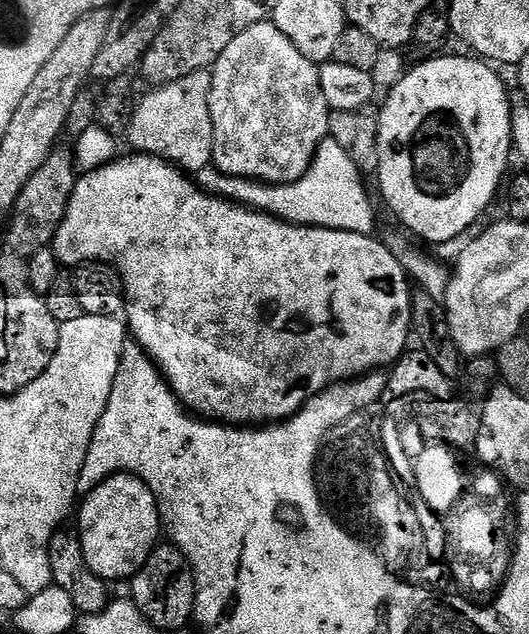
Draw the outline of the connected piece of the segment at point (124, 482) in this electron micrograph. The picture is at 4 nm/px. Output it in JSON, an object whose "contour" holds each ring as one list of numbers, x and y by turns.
{"contour":[[116,474,105,477,87,494,88,499,85,502,83,499,78,506,78,537,89,570,108,584,135,578,162,538,160,509,150,488,132,474]]}

